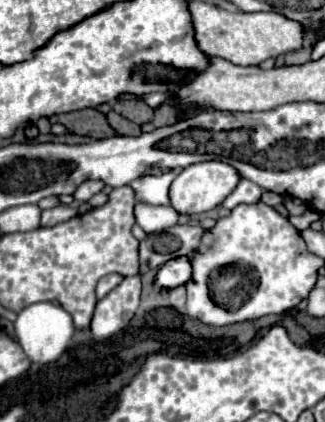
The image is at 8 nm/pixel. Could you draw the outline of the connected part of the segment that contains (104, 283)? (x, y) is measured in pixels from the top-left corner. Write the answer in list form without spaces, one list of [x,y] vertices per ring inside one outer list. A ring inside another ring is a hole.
[[[107,274],[107,276],[103,276],[103,278],[99,280],[99,284],[97,284],[97,298],[107,296],[107,294],[111,292],[111,288],[115,288],[121,280],[123,280],[121,274]]]

